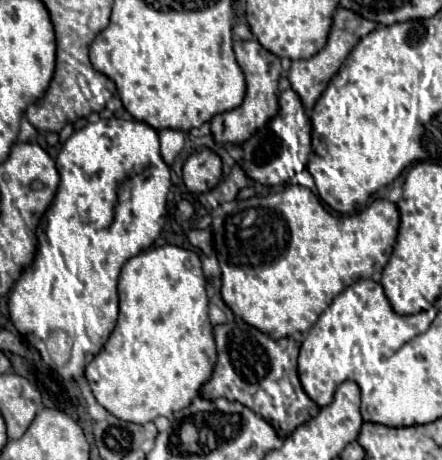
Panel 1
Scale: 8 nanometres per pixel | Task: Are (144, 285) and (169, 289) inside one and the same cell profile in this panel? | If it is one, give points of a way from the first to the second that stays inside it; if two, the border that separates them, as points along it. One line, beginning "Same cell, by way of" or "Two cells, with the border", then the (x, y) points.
Same cell, by way of (156, 291)

